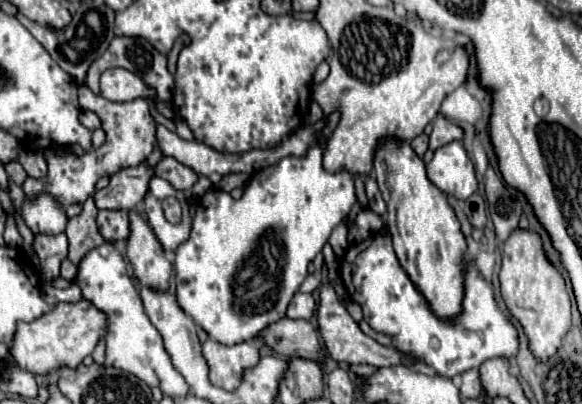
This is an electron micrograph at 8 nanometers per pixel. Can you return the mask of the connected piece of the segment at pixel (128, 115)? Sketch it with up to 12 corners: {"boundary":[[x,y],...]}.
{"boundary":[[79,87],[107,139],[85,155],[45,151],[29,199],[85,203],[103,175],[147,159],[155,123],[145,99],[113,103]]}

